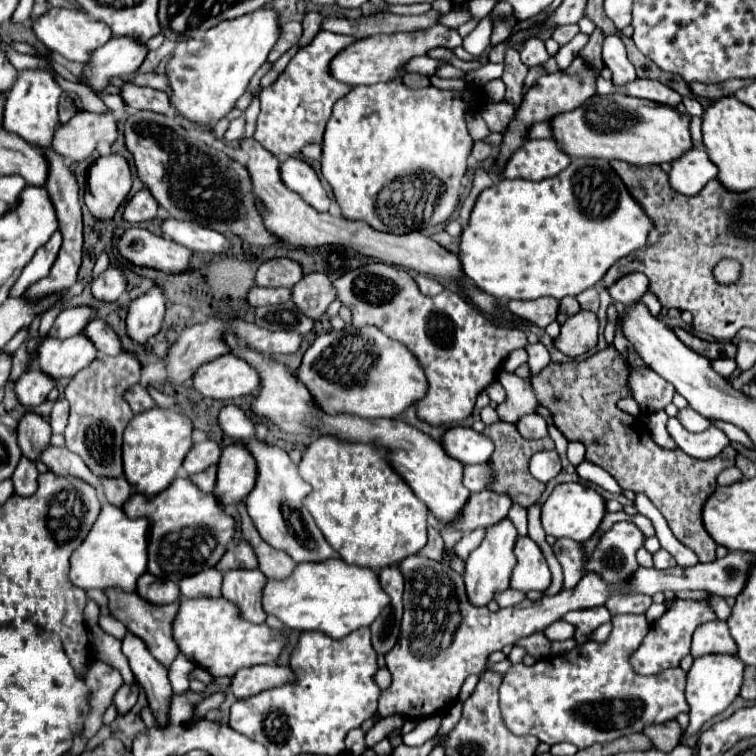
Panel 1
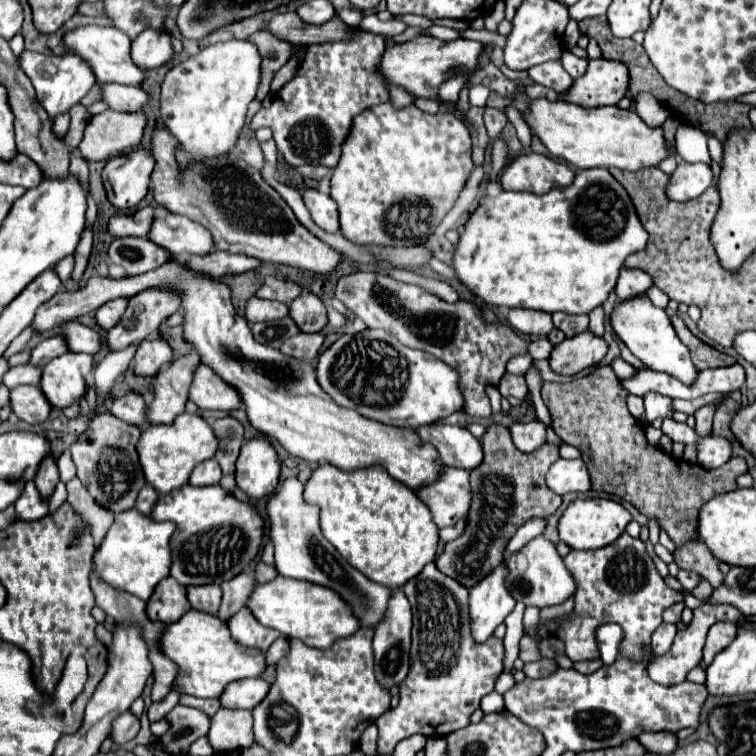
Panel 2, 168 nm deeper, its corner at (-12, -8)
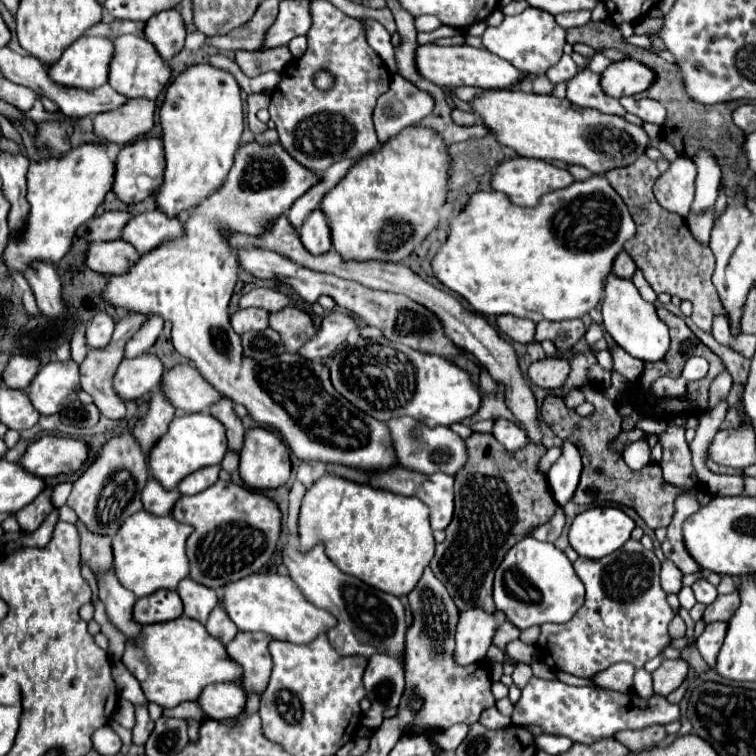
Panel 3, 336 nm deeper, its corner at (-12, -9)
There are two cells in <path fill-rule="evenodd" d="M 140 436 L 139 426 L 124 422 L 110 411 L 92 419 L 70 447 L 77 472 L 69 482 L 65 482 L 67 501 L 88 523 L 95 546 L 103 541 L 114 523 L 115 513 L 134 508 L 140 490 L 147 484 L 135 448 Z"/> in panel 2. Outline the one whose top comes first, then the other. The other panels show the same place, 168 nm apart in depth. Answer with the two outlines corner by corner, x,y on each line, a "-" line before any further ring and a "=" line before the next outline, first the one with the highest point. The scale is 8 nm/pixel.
110,411
92,419
70,447
77,477
93,499
112,513
134,508
140,490
147,484
135,448
140,436
139,426
124,422
=
77,475
73,476
69,482
65,482
65,486
68,491
67,501
88,523
91,534
95,538
95,546
98,546
110,529
110,525
114,523
115,513
95,501

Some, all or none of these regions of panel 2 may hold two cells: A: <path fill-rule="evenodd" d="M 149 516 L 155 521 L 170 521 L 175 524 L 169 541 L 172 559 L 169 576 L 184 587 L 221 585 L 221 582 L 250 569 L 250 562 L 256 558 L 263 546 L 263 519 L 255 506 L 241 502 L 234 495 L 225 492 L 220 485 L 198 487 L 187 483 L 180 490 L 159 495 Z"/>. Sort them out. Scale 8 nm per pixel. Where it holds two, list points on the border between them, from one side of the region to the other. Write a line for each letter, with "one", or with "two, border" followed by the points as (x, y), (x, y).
A: one

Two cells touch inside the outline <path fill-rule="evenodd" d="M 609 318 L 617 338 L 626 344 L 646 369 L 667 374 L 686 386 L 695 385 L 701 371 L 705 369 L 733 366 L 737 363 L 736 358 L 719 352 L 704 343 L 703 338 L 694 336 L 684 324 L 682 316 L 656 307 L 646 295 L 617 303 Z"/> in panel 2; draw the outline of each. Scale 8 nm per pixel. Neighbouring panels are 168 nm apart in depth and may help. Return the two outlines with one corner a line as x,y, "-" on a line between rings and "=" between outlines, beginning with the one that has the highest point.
644,295
617,303
609,318
617,338
626,344
646,369
667,374
686,386
697,383
701,370
693,364
688,346
678,339
668,310
656,307
648,296
=
670,314
671,322
678,339
690,349
693,364
703,371
718,367
733,366
737,363
736,358
719,352
718,349
704,343
703,338
694,336
684,324
683,317
679,314

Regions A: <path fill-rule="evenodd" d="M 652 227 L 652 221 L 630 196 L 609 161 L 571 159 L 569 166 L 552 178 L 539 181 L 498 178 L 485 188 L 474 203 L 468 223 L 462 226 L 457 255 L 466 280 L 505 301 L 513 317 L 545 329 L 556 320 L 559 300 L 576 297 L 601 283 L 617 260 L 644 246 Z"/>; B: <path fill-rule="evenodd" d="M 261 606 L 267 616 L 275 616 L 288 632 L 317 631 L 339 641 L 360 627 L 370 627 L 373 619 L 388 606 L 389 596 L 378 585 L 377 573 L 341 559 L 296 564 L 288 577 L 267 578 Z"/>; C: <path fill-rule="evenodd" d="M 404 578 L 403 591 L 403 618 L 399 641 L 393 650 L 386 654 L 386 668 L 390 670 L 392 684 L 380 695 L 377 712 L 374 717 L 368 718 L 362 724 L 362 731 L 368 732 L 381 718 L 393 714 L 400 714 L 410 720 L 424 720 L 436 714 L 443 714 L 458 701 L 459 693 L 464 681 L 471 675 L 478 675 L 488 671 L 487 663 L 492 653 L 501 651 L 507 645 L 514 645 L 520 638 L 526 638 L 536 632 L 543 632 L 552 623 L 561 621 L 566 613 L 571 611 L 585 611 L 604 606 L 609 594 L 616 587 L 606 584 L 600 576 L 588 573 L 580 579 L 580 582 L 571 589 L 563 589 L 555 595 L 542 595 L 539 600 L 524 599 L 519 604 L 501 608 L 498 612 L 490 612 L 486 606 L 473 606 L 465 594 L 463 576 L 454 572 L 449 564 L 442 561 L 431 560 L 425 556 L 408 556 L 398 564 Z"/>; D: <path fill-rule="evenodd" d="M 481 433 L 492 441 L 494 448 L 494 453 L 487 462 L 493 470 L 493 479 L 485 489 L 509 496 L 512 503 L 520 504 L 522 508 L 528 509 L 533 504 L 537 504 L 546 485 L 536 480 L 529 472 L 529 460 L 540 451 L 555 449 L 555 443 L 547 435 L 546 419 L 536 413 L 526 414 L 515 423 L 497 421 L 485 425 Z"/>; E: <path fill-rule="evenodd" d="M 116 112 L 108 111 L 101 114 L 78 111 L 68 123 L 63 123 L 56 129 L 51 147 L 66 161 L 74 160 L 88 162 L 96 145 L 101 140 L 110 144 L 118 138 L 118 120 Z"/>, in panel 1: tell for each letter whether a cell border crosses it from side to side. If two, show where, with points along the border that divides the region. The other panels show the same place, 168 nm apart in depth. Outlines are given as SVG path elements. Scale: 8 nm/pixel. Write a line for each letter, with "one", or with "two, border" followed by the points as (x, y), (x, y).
A: two, border (558, 301), (554, 297), (543, 296), (535, 300), (512, 299), (506, 302)
B: one
C: one
D: two, border (515, 423), (515, 430), (523, 438), (533, 439), (544, 437), (546, 434)
E: one

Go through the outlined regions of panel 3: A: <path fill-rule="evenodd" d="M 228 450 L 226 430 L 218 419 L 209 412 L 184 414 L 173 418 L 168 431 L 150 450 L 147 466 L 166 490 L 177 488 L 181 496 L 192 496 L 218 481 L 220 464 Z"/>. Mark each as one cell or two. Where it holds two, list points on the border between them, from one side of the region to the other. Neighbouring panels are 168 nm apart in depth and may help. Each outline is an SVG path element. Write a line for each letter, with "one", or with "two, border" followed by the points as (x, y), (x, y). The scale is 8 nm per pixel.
A: two, border (219, 466), (217, 464), (203, 466), (188, 474), (177, 487)

